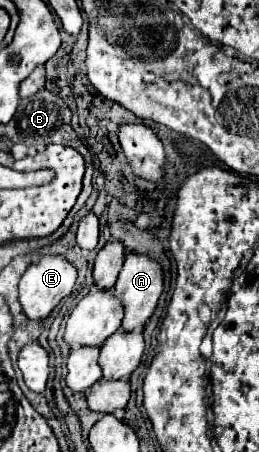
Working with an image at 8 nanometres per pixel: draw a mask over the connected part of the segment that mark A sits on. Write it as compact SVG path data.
M140 252L126 254L126 262L124 262L120 276L116 280L116 286L114 286L114 294L124 302L122 330L142 330L144 328L144 324L150 320L150 316L158 304L162 286L164 286L164 270L156 258L152 258L148 254L140 254Z

